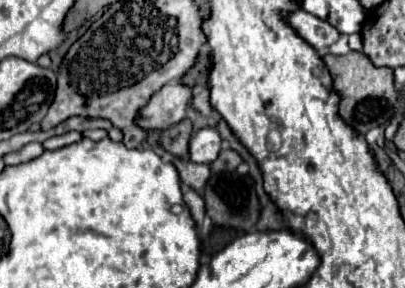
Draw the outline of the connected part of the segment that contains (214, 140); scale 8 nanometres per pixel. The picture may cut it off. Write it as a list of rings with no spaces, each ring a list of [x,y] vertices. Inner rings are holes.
[[[201,128],[191,136],[189,158],[197,164],[211,164],[221,150],[221,136],[215,128]]]

